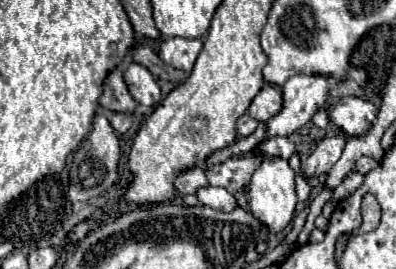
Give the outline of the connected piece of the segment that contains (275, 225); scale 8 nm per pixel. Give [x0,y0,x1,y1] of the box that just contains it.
[248,159,296,233]

